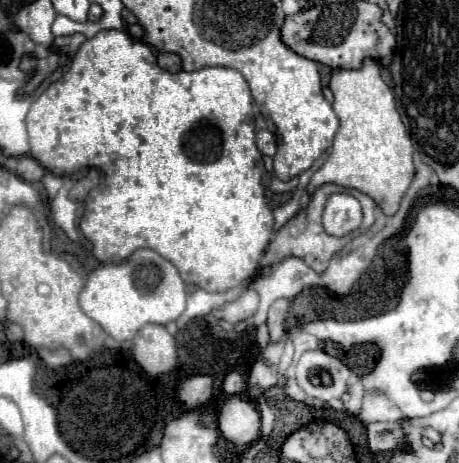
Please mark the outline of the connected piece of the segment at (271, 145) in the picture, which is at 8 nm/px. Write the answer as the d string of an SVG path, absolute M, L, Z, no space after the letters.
M268 129L256 131L256 145L264 155L272 157L276 153L276 137Z

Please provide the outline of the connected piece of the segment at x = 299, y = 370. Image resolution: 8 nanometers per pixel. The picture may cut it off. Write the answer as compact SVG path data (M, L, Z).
M322 349L302 353L296 365L296 381L308 397L316 397L320 401L340 399L344 404L350 397L350 389L362 389L362 399L365 393L364 381L340 359L330 357Z

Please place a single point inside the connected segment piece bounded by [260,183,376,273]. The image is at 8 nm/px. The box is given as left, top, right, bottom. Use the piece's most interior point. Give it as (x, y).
(305, 238)

